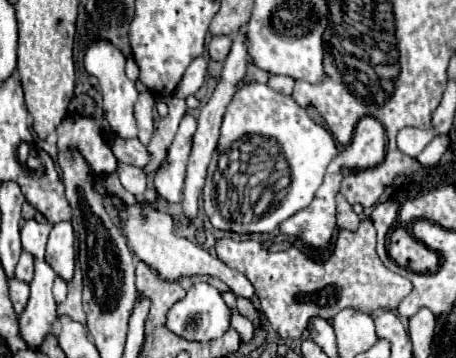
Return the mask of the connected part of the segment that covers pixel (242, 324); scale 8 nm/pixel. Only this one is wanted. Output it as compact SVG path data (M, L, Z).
M233 312L233 314L231 314L231 326L241 334L241 340L243 340L243 342L249 342L249 340L253 338L255 326L253 326L247 318L243 318L239 312Z

